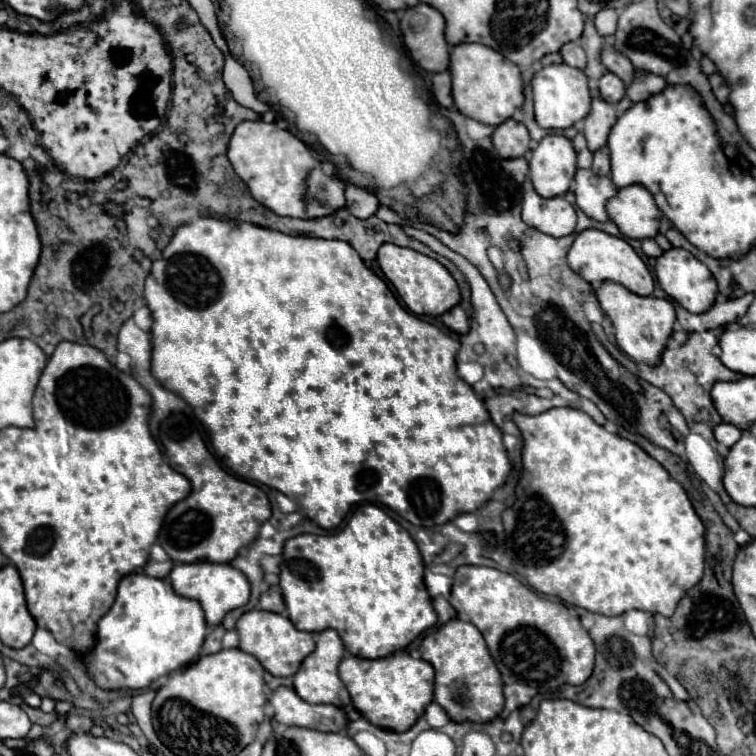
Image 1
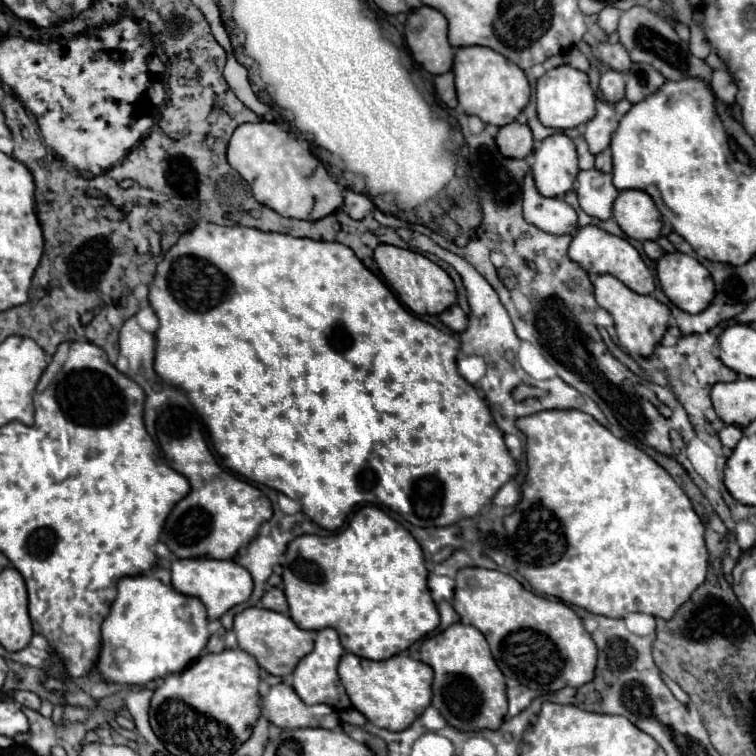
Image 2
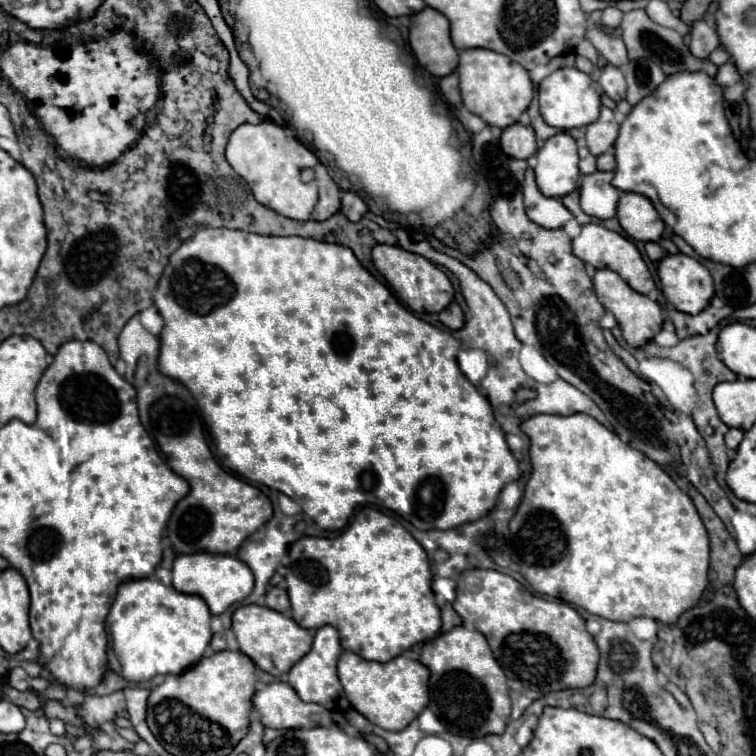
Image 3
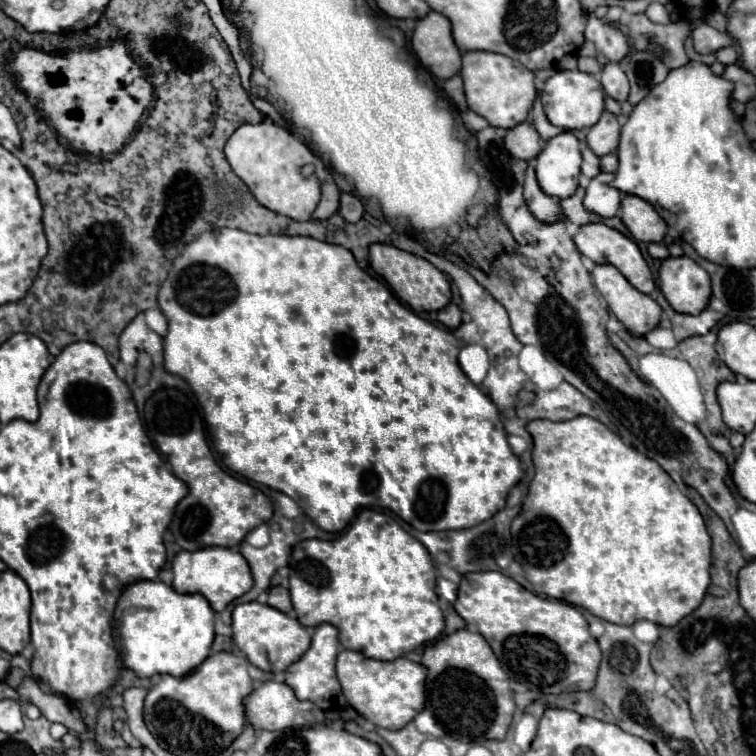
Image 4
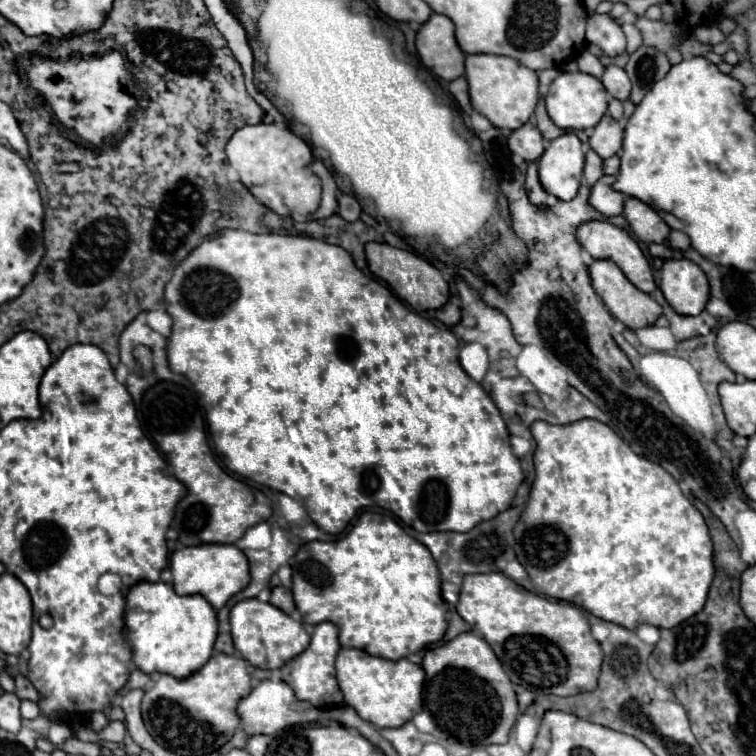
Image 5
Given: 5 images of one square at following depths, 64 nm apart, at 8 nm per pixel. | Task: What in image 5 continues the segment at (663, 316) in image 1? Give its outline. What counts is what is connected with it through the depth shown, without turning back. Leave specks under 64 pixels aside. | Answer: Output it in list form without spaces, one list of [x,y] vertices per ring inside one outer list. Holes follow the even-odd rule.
[[[594,260],[594,264],[590,266],[590,280],[592,286],[596,290],[596,294],[602,298],[602,302],[606,304],[606,308],[612,312],[614,318],[618,318],[622,324],[626,324],[630,330],[638,330],[638,328],[646,328],[652,326],[660,314],[662,314],[662,306],[646,292],[638,290],[624,274],[622,270],[612,262],[612,260]]]

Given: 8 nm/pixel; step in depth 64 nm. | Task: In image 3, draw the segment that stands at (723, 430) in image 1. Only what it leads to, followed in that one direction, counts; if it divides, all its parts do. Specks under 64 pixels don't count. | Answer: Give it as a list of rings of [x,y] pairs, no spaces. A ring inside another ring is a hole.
[[[730,428],[730,430],[726,432],[726,436],[724,436],[724,442],[726,442],[728,448],[736,450],[738,444],[742,442],[742,438],[744,438],[744,432],[742,432],[742,430],[738,430],[738,428]]]

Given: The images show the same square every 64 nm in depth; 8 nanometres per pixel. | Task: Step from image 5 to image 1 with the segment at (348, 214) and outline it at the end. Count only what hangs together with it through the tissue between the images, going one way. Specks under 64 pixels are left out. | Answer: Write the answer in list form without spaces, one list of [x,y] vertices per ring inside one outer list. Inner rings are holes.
[[[354,184],[346,186],[346,208],[358,216],[358,218],[370,218],[376,210],[378,210],[380,202],[378,198],[366,190],[366,188],[358,188]]]

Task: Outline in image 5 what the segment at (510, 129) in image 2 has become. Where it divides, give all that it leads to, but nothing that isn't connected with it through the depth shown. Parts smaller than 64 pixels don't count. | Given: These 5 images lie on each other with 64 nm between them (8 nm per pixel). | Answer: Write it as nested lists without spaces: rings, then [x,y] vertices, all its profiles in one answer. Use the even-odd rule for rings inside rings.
[[[524,124],[516,128],[508,138],[508,148],[526,162],[536,162],[544,152],[544,138],[534,124]]]

